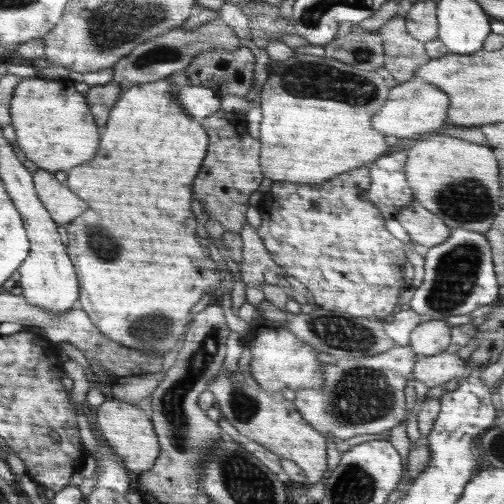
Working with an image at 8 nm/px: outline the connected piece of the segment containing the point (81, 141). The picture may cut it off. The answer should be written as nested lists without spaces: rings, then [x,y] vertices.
[[[24,77],[10,101],[10,116],[18,148],[40,169],[51,173],[70,170],[72,166],[90,160],[98,148],[100,134],[86,106],[87,98],[74,88],[75,82],[71,79]]]

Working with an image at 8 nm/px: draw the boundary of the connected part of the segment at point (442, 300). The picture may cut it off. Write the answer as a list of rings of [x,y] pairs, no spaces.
[[[465,228],[454,229],[449,239],[423,251],[425,257],[424,280],[415,288],[409,302],[424,320],[445,321],[448,316],[462,316],[474,312],[479,306],[499,299],[499,278],[495,272],[491,242],[482,233]]]

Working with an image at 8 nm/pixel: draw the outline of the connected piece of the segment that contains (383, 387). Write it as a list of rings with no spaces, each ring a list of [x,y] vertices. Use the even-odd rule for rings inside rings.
[[[394,344],[394,347],[390,347],[382,354],[354,359],[337,359],[334,363],[324,363],[322,387],[314,390],[300,388],[290,394],[291,399],[304,418],[320,432],[324,432],[324,436],[330,434],[334,440],[348,440],[360,434],[380,434],[406,420],[404,386],[406,386],[406,380],[415,380],[414,372],[418,358],[419,355],[410,346]]]

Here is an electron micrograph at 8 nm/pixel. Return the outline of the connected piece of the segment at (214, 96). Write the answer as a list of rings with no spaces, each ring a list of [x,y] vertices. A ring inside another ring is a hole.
[[[188,84],[188,88],[180,90],[180,104],[184,104],[186,112],[192,118],[206,119],[207,116],[214,115],[219,111],[222,102],[220,101],[221,95],[215,89],[206,87],[196,87]]]

